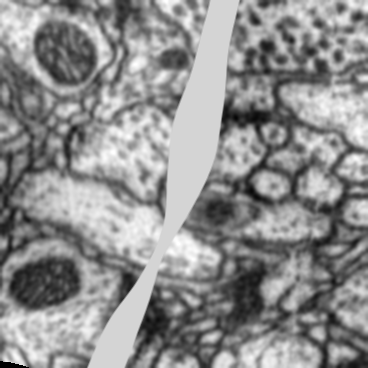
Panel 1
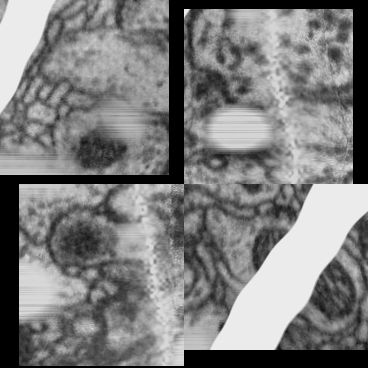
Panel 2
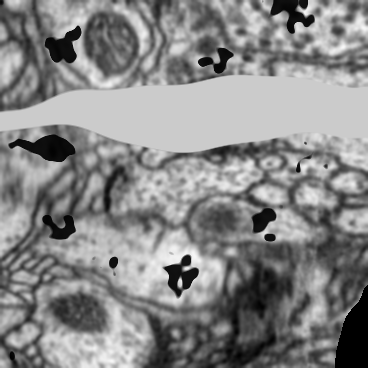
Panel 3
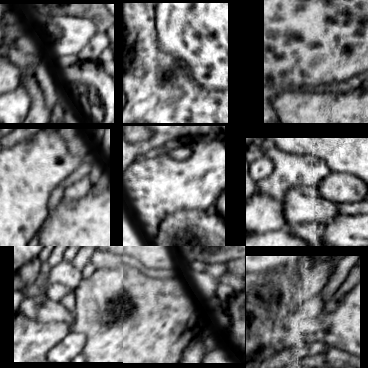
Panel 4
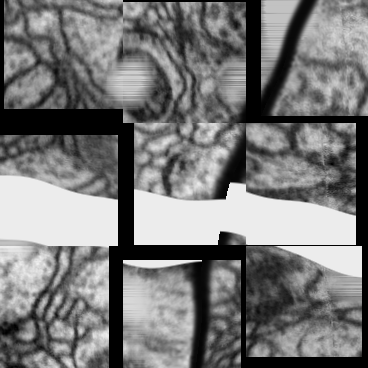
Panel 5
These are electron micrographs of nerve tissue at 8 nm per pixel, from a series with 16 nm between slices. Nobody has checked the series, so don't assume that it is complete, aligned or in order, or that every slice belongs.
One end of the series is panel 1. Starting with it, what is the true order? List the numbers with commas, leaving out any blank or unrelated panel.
1, 5, 3, 2, 4

